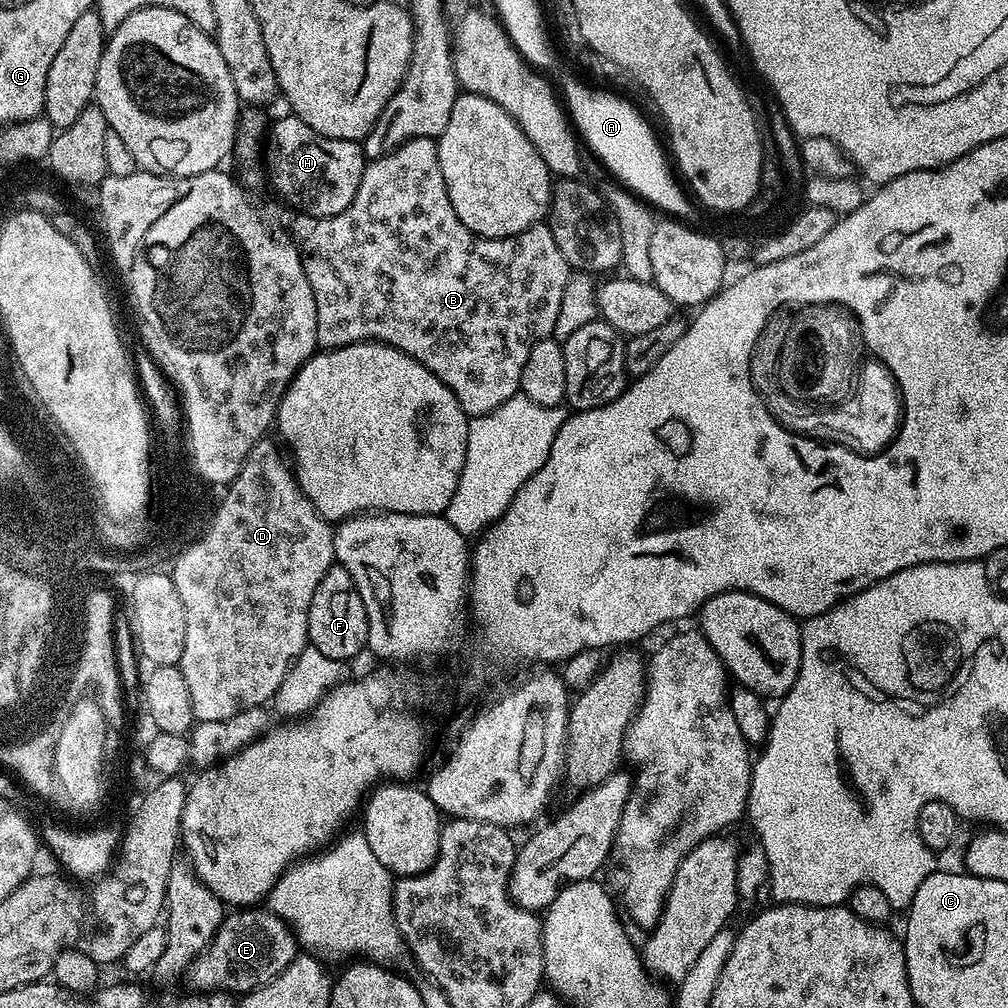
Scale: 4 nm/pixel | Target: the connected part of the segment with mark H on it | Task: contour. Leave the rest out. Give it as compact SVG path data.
M291 114L273 124L271 121L266 132L266 160L267 156L266 180L268 176L273 190L290 207L311 218L342 214L354 202L354 194L358 194L366 163L364 149L357 141L326 138Z

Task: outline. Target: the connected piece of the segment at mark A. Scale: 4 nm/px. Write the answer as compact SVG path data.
M583 79L577 84L568 84L568 92L562 96L562 100L575 131L587 149L589 146L630 192L638 195L651 207L668 212L666 214L675 219L692 222L696 216L695 203L690 196L688 198L684 194L685 189L682 186L681 189L672 179L669 159L667 162L653 130L630 101L623 100L612 92L599 92Z

